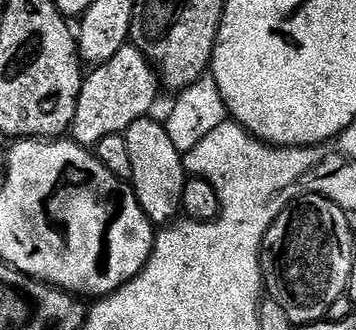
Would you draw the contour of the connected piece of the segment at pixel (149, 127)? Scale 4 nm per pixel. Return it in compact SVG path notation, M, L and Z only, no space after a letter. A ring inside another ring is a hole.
M149 115L130 123L123 135L126 148L130 151L132 190L136 193L142 211L152 220L153 226L164 227L181 212L186 170L182 154L170 139L167 124L163 120L155 121L154 118L155 116Z

